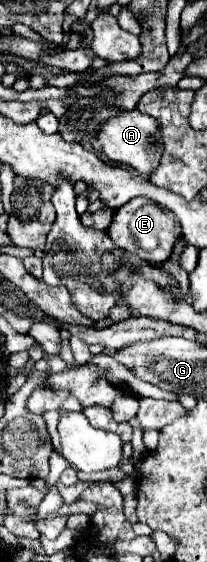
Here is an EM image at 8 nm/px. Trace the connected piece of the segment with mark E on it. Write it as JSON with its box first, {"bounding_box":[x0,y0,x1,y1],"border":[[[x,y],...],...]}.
{"bounding_box":[108,198,180,266],"border":[[[134,198],[114,212],[112,224],[108,228],[108,236],[116,246],[122,246],[122,250],[136,254],[140,260],[156,266],[156,264],[164,264],[170,258],[172,248],[180,236],[180,224],[176,222],[172,212],[156,206],[152,200]]]}

